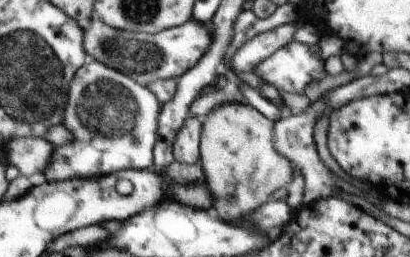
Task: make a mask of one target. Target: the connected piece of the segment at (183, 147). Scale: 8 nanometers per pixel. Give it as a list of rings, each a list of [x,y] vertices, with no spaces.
[[[187,117],[174,140],[173,156],[178,163],[192,165],[198,161],[202,123],[196,117]]]

